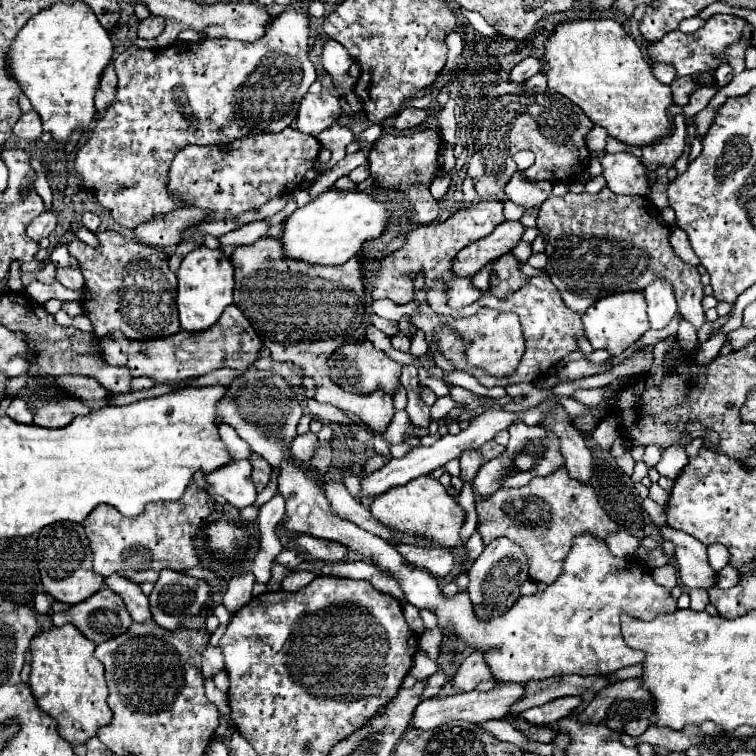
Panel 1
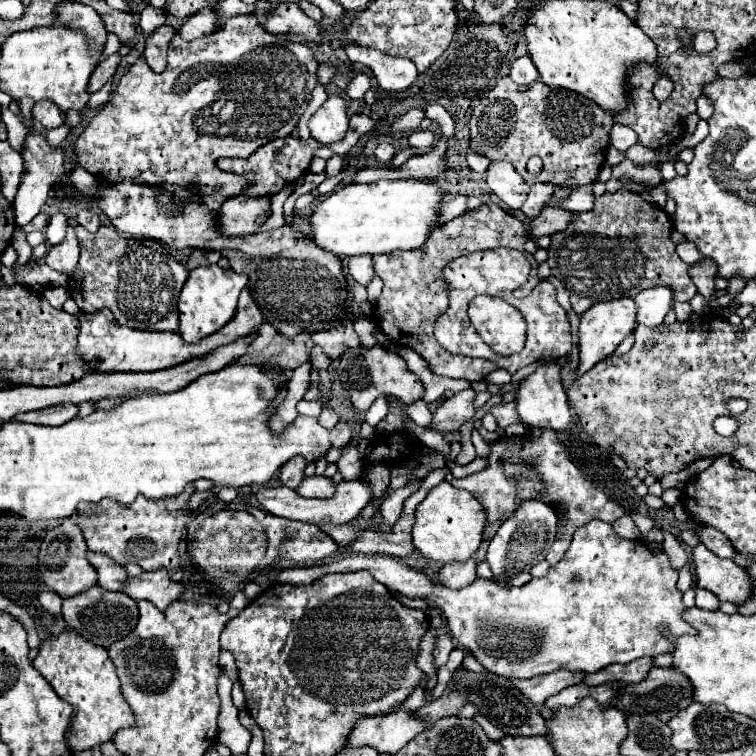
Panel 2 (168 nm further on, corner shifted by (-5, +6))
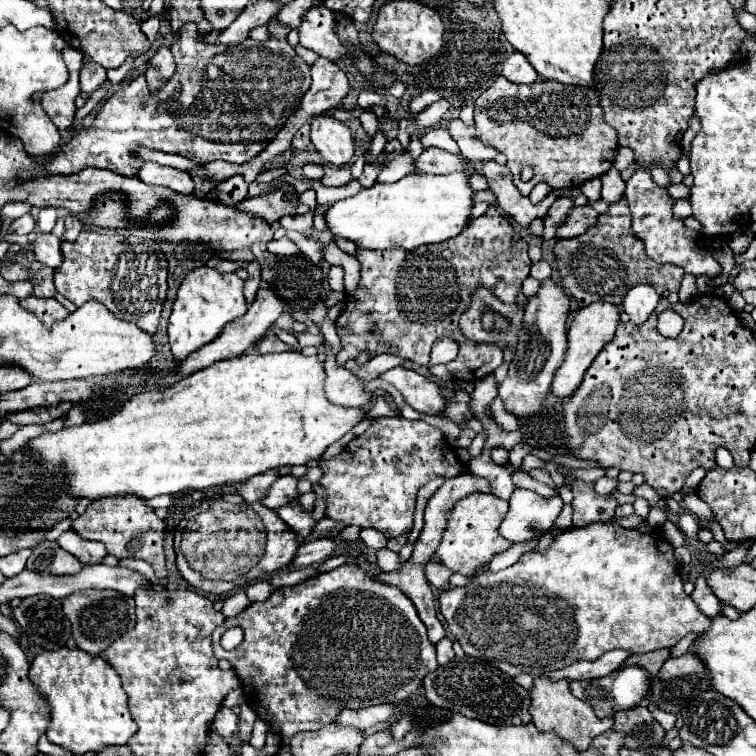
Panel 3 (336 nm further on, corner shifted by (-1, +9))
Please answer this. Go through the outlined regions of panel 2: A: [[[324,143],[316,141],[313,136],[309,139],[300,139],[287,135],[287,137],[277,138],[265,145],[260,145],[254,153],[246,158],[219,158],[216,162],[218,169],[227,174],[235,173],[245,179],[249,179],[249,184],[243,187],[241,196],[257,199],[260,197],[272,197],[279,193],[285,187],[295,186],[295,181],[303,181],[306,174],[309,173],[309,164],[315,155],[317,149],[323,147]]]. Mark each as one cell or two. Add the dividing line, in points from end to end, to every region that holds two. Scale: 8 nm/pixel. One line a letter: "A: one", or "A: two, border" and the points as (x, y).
A: one

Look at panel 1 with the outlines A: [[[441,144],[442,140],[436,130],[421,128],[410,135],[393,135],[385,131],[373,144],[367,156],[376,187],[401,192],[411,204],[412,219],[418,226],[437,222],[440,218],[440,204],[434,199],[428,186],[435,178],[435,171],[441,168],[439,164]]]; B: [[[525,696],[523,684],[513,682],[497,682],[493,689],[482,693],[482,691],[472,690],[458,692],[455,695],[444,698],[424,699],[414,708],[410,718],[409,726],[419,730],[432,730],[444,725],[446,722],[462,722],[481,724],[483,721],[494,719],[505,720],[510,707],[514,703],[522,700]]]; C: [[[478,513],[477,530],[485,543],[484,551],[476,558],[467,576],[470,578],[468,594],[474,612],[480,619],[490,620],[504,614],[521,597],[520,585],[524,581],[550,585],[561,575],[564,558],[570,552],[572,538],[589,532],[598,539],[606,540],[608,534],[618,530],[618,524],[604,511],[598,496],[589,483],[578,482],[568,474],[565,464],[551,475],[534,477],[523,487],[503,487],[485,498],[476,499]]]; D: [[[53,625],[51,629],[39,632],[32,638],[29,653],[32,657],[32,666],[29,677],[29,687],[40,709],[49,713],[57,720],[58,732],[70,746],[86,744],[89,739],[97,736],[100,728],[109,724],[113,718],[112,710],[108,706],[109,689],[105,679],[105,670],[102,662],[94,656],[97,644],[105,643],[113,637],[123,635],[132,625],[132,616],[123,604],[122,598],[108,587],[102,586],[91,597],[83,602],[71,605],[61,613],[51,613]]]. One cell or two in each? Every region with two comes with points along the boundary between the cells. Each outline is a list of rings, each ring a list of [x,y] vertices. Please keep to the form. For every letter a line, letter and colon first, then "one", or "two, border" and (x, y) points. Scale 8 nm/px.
A: one
B: one
C: two, border (485, 545), (500, 536), (505, 536), (519, 545), (528, 560), (530, 579)
D: two, border (54, 626), (71, 623), (90, 641), (97, 643)

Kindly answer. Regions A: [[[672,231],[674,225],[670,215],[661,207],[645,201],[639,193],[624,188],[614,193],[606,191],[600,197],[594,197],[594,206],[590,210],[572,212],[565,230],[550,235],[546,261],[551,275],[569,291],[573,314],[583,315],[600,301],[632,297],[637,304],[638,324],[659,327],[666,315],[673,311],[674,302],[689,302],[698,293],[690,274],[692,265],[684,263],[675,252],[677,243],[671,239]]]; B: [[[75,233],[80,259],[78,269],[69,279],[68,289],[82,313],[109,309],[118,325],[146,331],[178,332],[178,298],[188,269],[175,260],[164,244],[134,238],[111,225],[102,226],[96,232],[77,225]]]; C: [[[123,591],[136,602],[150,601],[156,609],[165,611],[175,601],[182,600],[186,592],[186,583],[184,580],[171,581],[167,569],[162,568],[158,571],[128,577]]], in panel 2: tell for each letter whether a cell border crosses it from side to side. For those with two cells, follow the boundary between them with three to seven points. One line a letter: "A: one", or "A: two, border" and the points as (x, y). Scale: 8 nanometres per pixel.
A: two, border (633, 297), (649, 286), (663, 285), (671, 291), (674, 301)
B: one
C: one

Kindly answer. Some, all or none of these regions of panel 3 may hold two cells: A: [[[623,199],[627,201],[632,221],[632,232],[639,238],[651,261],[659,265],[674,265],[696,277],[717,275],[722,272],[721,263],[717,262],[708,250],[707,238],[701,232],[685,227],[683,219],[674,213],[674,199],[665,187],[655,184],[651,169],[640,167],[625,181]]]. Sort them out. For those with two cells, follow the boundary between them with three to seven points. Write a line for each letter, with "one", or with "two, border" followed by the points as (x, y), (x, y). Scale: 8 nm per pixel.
A: one

